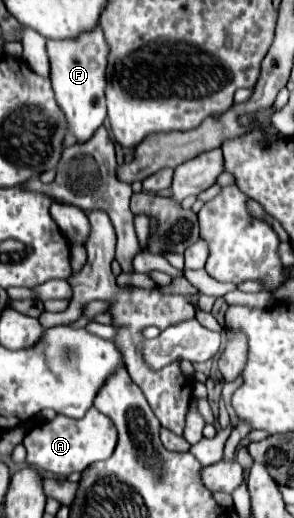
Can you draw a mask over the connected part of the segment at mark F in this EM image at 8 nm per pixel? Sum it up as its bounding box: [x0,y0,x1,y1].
[48,29,106,143]

